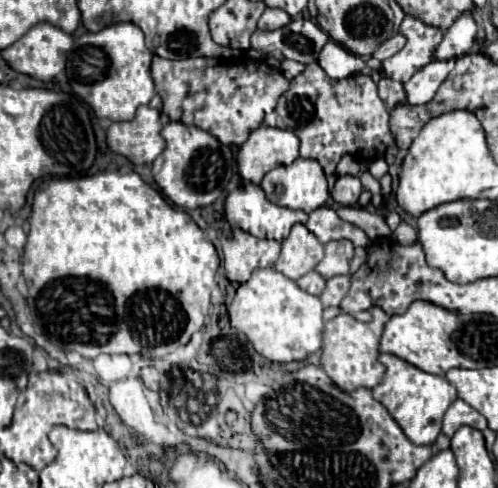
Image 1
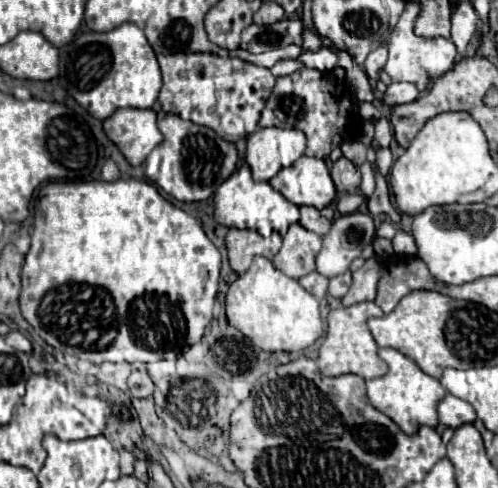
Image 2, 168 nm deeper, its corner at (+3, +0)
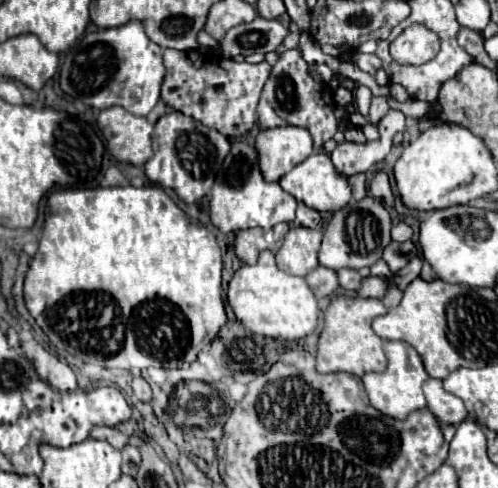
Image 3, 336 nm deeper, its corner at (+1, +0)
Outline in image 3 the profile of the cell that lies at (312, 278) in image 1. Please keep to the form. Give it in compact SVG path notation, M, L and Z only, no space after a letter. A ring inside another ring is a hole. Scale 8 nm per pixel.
M317 267L313 273L309 273L305 277L307 285L311 287L311 291L315 293L317 299L321 297L329 297L337 287L337 273L333 269L325 269L325 267Z

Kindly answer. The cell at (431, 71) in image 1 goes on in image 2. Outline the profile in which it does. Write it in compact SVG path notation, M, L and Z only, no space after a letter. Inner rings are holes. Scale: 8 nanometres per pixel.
M391 83L387 87L387 91L383 93L381 105L385 107L395 107L395 105L403 105L403 103L411 103L415 101L419 95L419 91L415 89L415 85L411 83Z

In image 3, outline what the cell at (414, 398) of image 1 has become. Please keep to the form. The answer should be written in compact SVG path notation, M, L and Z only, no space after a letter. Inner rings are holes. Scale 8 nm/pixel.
M387 341L385 343L385 355L389 359L389 365L387 365L385 373L365 373L361 381L365 385L365 391L367 391L367 397L369 397L371 405L377 411L381 411L381 413L385 413L393 419L403 421L405 417L409 417L409 413L427 407L427 401L425 401L425 395L423 395L421 387L429 379L429 375L423 369L423 361L417 355L417 351L403 341Z

